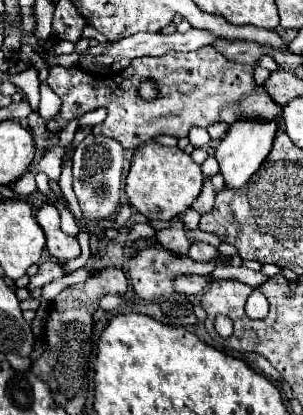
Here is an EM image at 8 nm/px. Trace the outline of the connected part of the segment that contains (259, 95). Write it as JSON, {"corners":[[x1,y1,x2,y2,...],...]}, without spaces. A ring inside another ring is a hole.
{"corners":[[202,47,196,51,188,51,188,53,170,51,160,57,138,57,138,59,132,59,124,71,106,73,106,75,102,75,102,73,92,75,92,73,86,73,76,67,66,69,66,67,54,65,50,69,50,75,46,81,52,87,52,91,62,99,62,107,56,113,56,117,46,121,46,129,50,133,58,133,72,119,80,119,84,113,104,107,108,111,108,117,104,119,104,123,94,125,92,133,104,133,108,137,114,137,124,145,124,149,136,149,136,147,144,145,146,141,150,141,154,135,172,135,176,139,184,139,184,137,188,137,188,131,192,127,206,129,212,123,234,125,236,121,278,121,282,117,282,105,278,105,276,101,270,99,264,85,254,83,254,67,238,65,238,63,230,63,230,61,226,63,226,59,214,47],[148,77,154,79,160,87,160,95,154,101,142,101,136,93,138,83]]}

